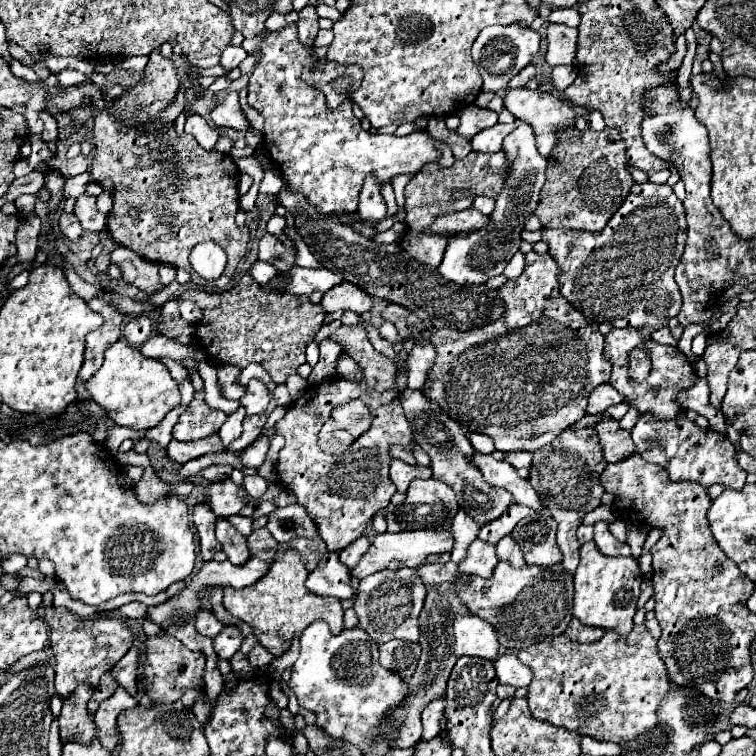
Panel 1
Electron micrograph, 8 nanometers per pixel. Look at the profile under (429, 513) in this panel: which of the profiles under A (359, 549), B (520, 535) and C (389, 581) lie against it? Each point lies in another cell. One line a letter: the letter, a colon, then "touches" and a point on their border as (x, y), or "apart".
A: apart
B: apart
C: apart

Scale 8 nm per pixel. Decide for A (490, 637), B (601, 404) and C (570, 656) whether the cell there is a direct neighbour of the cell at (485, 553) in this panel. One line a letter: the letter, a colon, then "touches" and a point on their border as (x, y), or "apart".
A: apart
B: apart
C: apart

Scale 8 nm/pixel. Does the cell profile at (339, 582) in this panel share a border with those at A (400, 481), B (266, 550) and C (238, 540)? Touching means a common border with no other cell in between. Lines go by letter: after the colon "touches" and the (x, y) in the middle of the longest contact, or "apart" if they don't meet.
A: apart
B: apart
C: apart

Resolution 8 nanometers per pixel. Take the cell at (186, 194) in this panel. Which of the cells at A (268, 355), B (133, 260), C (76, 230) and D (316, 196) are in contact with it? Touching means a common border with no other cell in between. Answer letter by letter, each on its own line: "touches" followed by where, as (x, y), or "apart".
A: touches (210, 291)
B: touches (138, 254)
C: apart
D: apart

